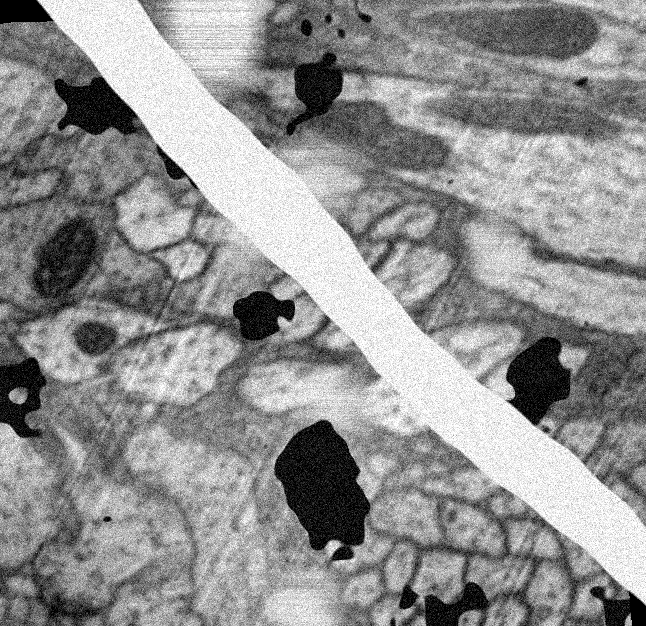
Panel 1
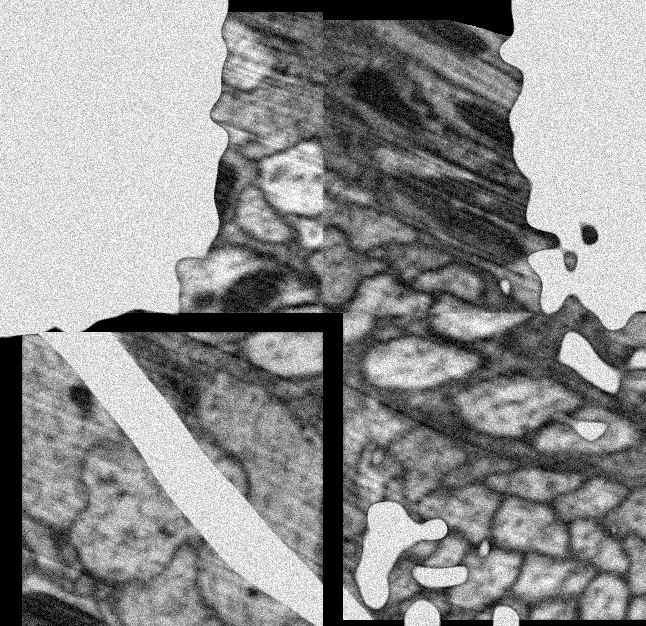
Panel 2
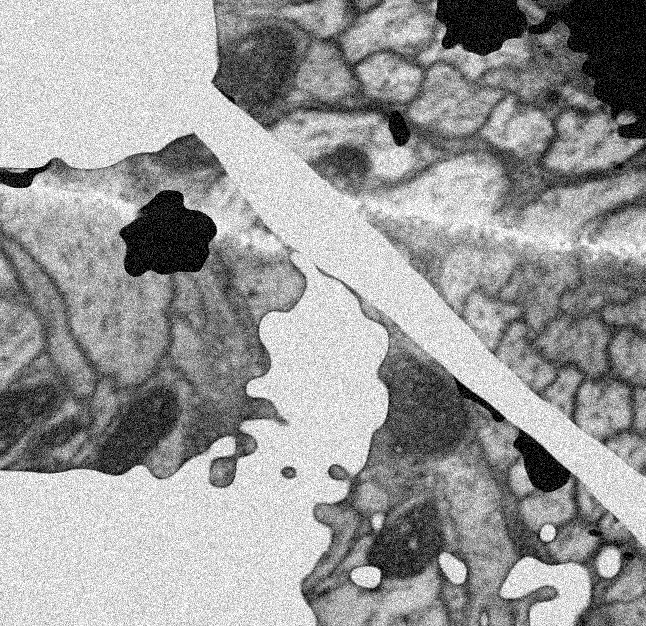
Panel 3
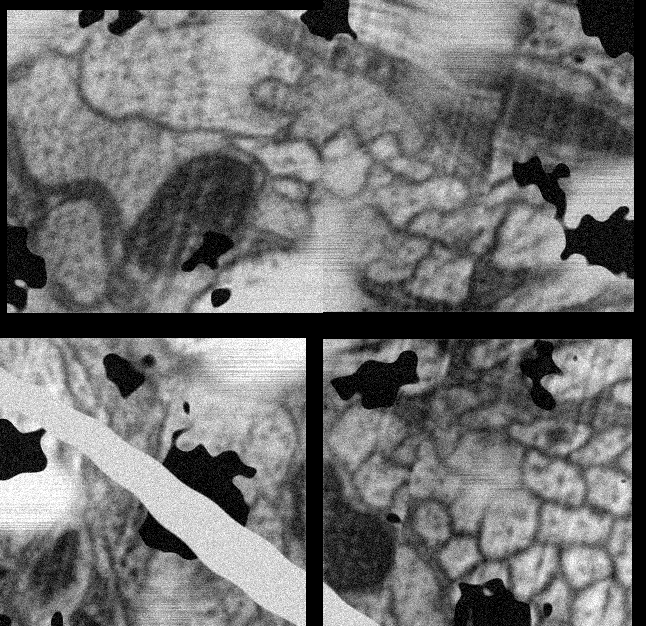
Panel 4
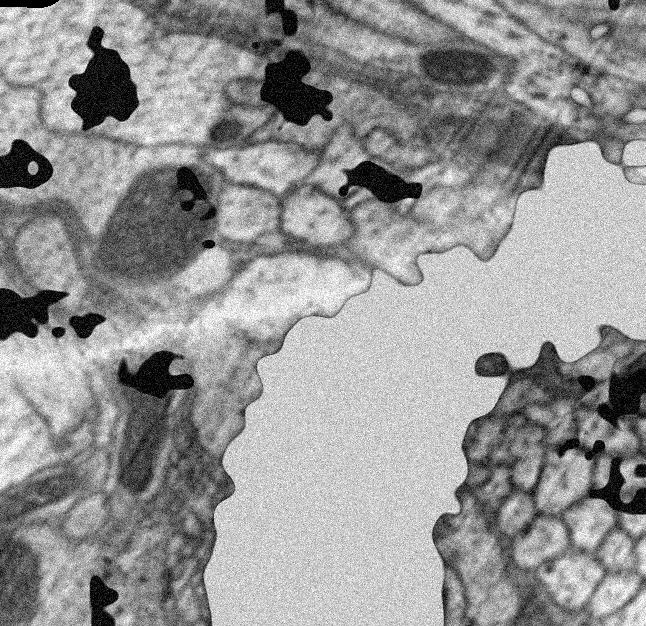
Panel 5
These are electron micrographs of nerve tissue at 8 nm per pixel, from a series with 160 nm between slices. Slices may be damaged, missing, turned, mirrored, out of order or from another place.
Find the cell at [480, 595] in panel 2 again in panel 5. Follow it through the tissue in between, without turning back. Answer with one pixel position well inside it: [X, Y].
[568, 474]

